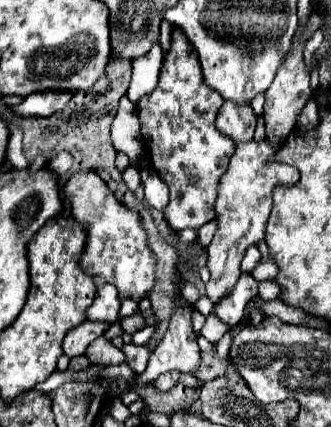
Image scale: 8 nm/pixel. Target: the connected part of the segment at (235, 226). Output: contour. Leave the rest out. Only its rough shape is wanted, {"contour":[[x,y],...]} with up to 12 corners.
{"contour":[[266,138],[236,146],[220,180],[218,232],[206,248],[214,304],[264,240],[272,188],[298,170],[270,162]]}

